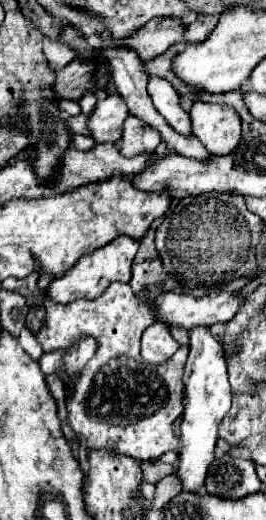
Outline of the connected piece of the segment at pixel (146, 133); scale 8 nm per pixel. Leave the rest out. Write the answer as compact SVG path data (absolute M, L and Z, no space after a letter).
M129 116L123 124L123 136L119 142L119 150L123 156L151 154L161 144L161 136L157 130L145 126L137 116Z

